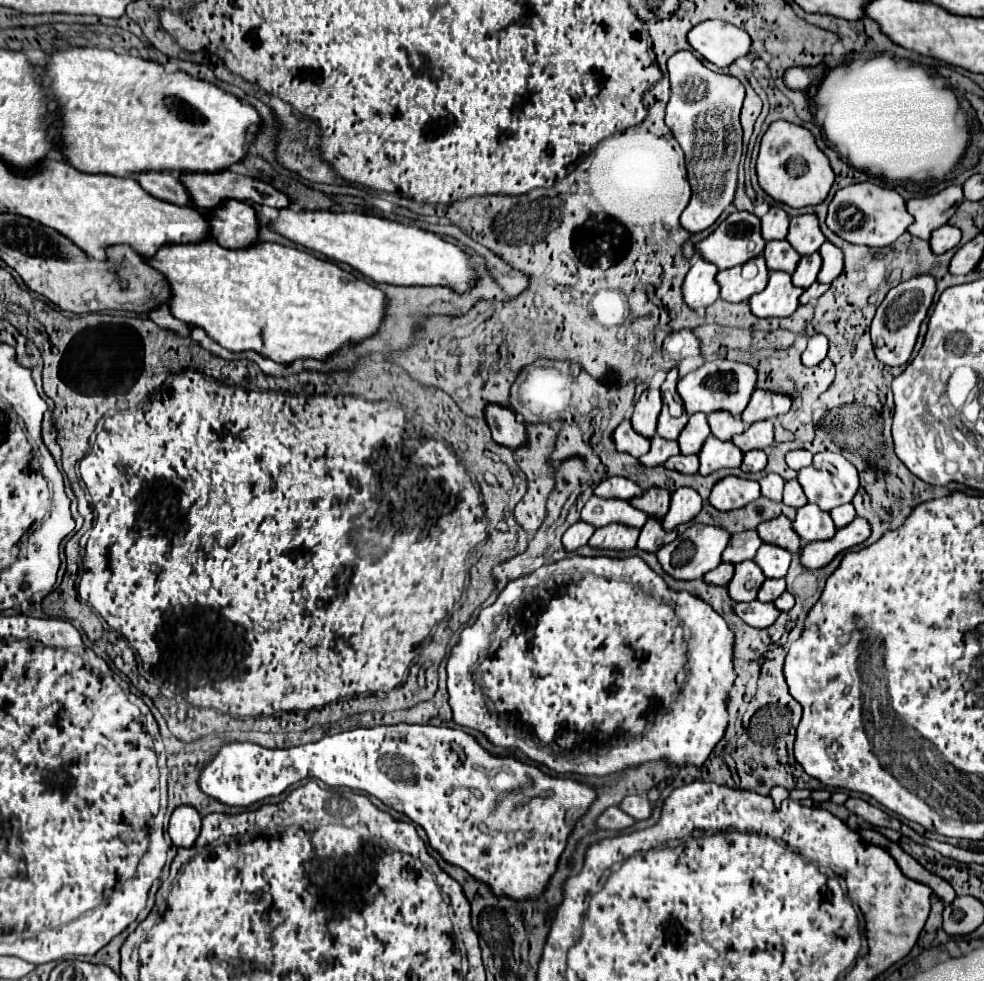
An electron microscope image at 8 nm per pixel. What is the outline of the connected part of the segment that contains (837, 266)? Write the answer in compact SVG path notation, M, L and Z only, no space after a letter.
M825 241L819 249L821 257L823 257L823 265L821 265L821 271L819 271L819 277L817 281L819 283L831 283L835 277L841 275L843 271L843 253L841 249L837 249L833 243Z

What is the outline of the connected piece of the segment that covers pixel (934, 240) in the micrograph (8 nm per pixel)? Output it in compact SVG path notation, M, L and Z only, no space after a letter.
M943 225L939 229L935 229L935 233L931 235L931 249L933 253L941 255L953 247L957 247L961 241L961 229L953 227L953 225Z

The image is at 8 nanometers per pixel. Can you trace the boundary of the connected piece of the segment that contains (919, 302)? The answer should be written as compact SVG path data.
M917 275L911 277L909 281L899 283L897 287L893 287L887 297L883 299L883 303L879 305L873 323L871 323L871 339L873 339L873 347L875 347L875 355L881 363L885 365L903 365L907 363L917 335L919 335L919 325L925 319L933 297L935 297L935 277L933 275Z

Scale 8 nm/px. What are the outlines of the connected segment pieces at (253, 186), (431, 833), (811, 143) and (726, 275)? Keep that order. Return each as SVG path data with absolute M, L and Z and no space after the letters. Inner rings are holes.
M225 169L223 173L181 173L179 181L187 189L187 195L191 197L191 203L197 209L213 209L213 207L221 205L223 199L237 199L237 201L251 199L255 203L269 205L269 207L275 207L275 209L281 209L283 205L289 205L289 199L281 191L277 191L273 185L269 185L261 179L255 179L255 177L233 173L229 169Z
M407 723L357 727L351 731L325 735L315 743L289 749L265 749L253 742L228 743L201 771L199 787L203 793L225 805L249 807L265 797L281 795L289 785L307 777L317 777L331 787L361 789L369 795L375 795L387 807L393 807L395 811L405 813L413 823L419 823L425 829L431 847L437 849L447 863L455 863L469 875L495 887L493 893L505 893L515 899L539 897L539 891L543 885L547 885L557 867L567 835L571 833L571 825L595 799L595 791L591 787L573 779L555 779L541 773L537 767L525 765L513 757L489 755L475 743L471 735L461 729ZM515 791L519 793L517 803L507 803L507 795Z
M775 121L765 131L757 157L757 177L761 189L767 195L771 195L779 203L797 209L819 205L821 201L825 201L835 179L829 167L829 159L815 145L815 137L811 135L811 131L789 121Z
M759 255L753 261L759 263L759 273L753 279L745 279L741 275L741 265L735 265L731 269L717 273L715 281L721 287L721 299L723 301L727 301L727 303L747 301L753 293L759 293L763 287L767 287L769 271L767 271L767 265L765 265L765 257Z

